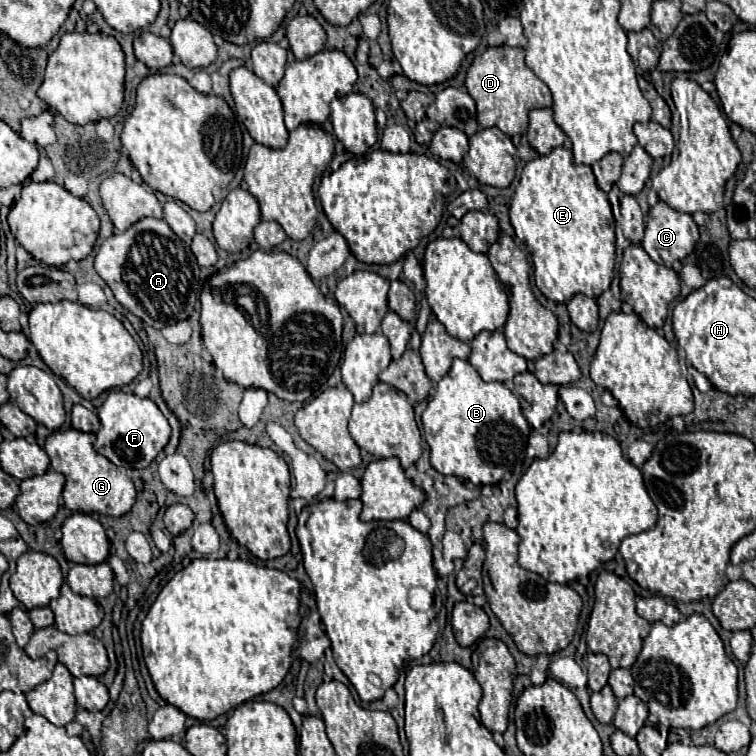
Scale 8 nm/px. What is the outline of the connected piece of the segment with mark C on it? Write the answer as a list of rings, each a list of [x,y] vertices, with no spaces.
[[[657,202],[649,210],[641,244],[657,264],[671,268],[675,260],[687,258],[695,248],[695,240],[699,240],[699,230],[697,224],[693,226],[691,214],[677,212],[665,202]]]

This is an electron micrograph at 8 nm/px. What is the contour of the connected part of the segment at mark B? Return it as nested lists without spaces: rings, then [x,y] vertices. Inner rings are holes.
[[[453,360],[451,372],[437,382],[437,392],[429,399],[421,416],[423,434],[431,448],[431,466],[445,476],[471,480],[477,486],[497,484],[525,456],[531,426],[523,416],[525,402],[513,394],[503,382],[483,382],[467,360]]]

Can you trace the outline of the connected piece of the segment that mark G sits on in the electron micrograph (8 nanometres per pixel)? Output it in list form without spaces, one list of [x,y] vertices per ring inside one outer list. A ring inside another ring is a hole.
[[[73,428],[57,430],[45,440],[45,452],[51,460],[51,468],[67,478],[63,488],[63,502],[73,512],[123,516],[135,504],[135,486],[125,468],[117,468],[93,448],[93,440],[95,434],[85,434]]]

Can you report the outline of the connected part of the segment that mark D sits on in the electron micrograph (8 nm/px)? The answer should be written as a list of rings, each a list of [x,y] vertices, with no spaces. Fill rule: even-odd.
[[[497,46],[497,48],[487,48],[481,56],[473,60],[473,64],[467,70],[467,80],[465,80],[467,92],[473,96],[477,102],[477,120],[483,128],[499,128],[507,136],[523,134],[527,132],[529,124],[529,110],[533,108],[545,108],[545,102],[551,102],[551,92],[543,80],[539,80],[525,64],[525,50],[523,48],[511,48],[511,46]]]

